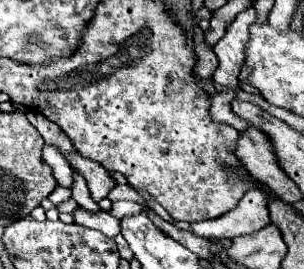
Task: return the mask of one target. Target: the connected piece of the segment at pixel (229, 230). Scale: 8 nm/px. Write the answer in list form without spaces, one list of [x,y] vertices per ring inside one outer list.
[[[251,189],[243,195],[239,205],[217,219],[207,219],[193,223],[193,233],[199,237],[217,237],[217,239],[233,239],[241,235],[255,233],[271,223],[269,217],[269,195],[263,189]]]

